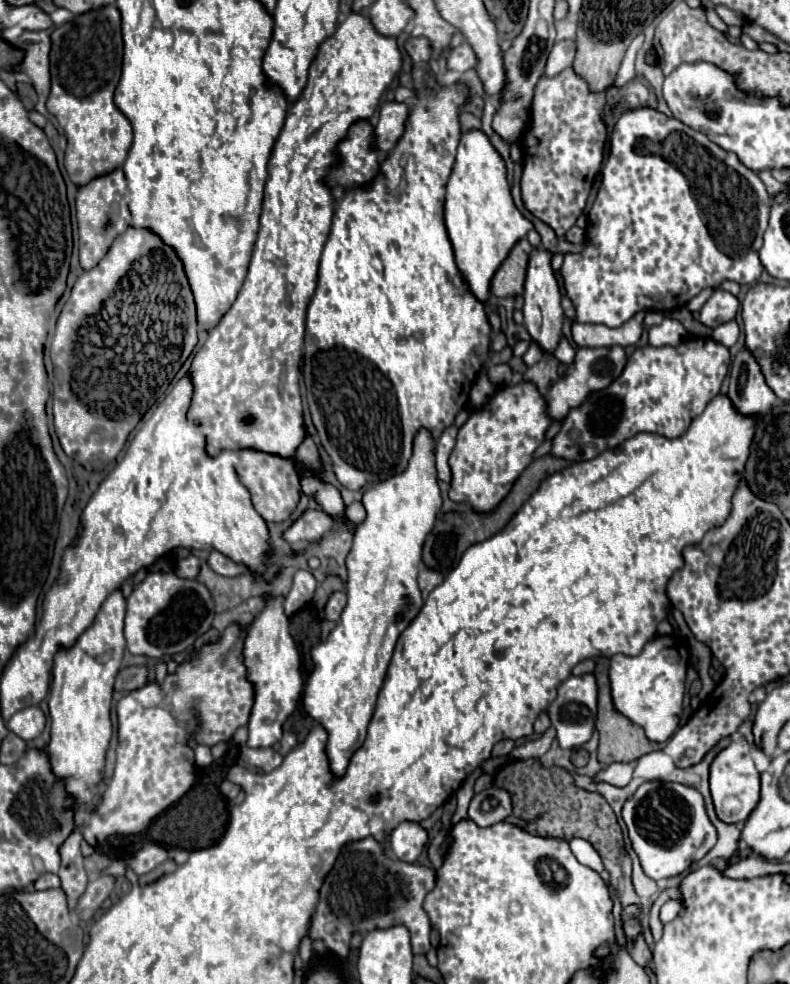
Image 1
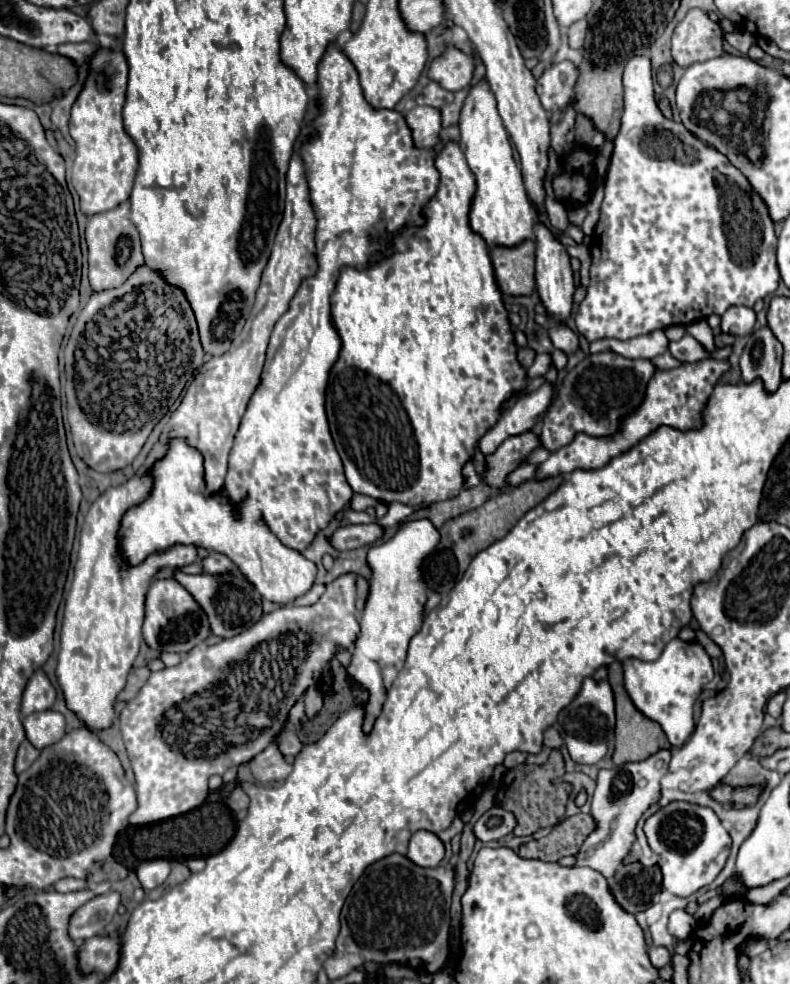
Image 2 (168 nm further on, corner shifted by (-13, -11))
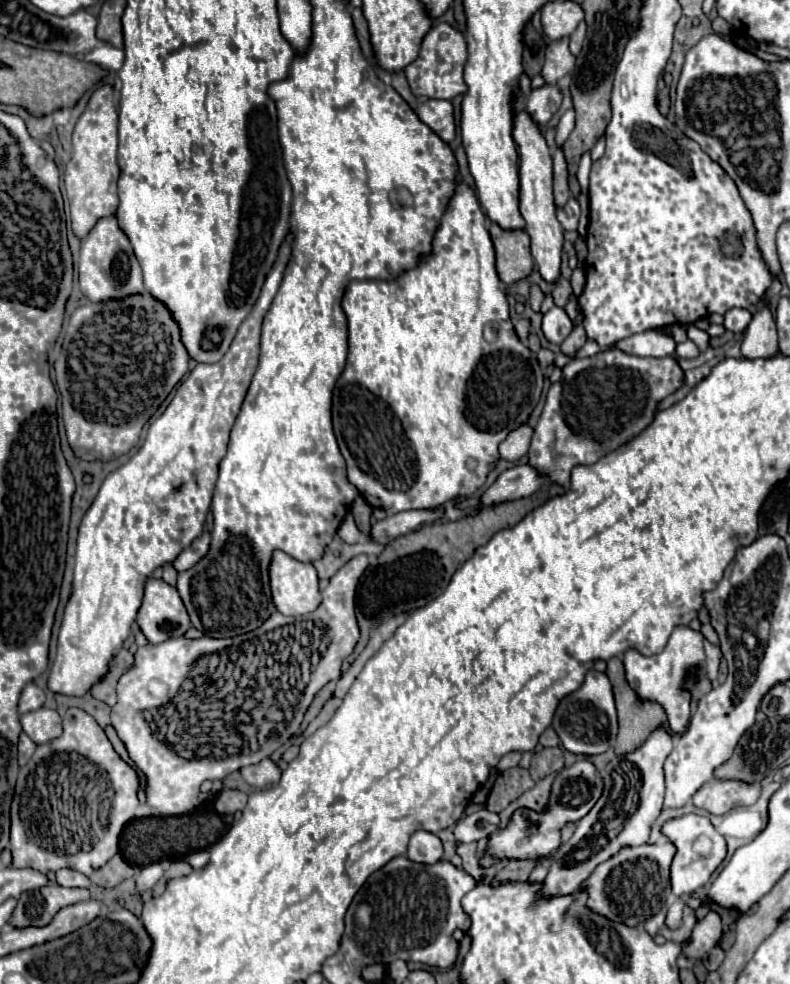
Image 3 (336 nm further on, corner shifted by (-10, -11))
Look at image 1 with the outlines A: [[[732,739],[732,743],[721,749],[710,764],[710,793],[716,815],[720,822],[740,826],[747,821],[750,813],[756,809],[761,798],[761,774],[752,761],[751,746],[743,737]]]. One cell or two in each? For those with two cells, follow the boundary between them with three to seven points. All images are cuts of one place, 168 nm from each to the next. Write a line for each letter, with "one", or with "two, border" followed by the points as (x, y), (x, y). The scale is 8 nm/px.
A: one

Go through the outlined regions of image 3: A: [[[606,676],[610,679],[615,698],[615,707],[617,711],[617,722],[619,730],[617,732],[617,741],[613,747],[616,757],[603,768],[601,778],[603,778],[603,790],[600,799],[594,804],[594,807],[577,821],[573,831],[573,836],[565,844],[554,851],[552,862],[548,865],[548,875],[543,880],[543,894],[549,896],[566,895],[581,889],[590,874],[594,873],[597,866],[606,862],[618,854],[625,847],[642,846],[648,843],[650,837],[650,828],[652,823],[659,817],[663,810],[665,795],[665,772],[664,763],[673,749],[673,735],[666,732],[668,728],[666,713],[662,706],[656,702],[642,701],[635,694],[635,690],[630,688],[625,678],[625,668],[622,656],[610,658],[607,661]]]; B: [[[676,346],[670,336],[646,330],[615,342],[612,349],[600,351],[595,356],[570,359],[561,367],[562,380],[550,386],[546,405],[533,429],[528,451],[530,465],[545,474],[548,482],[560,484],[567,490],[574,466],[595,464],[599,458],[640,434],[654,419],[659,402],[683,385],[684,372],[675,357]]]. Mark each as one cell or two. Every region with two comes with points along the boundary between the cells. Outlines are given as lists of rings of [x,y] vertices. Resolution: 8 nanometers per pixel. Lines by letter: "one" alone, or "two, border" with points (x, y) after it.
A: two, border (663, 729), (658, 727), (635, 749), (624, 755), (616, 756)
B: two, border (614, 348), (641, 356), (674, 355)

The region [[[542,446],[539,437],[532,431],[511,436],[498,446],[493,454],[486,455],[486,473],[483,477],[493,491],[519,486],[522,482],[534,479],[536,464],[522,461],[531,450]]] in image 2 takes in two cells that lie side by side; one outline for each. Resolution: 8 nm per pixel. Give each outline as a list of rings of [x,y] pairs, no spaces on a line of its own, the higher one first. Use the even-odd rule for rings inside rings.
[[[532,431],[511,436],[498,446],[493,454],[486,455],[486,473],[483,477],[493,491],[506,489],[505,477],[522,465],[531,450],[542,446],[539,437]]]
[[[531,463],[519,465],[517,469],[511,471],[505,477],[506,489],[519,486],[522,482],[534,479],[536,468],[537,465]]]

